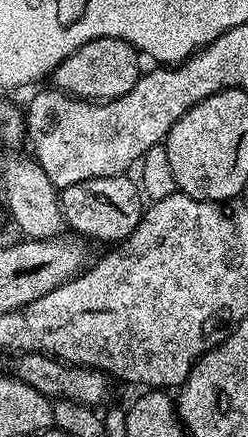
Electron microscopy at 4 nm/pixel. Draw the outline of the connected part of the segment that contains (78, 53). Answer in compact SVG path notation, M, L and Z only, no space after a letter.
M95 38L79 50L75 50L53 72L51 77L52 87L58 92L65 92L68 96L78 96L80 100L104 102L114 100L127 90L135 86L135 82L143 74L141 68L142 57L137 49L132 48L127 42L115 38Z

